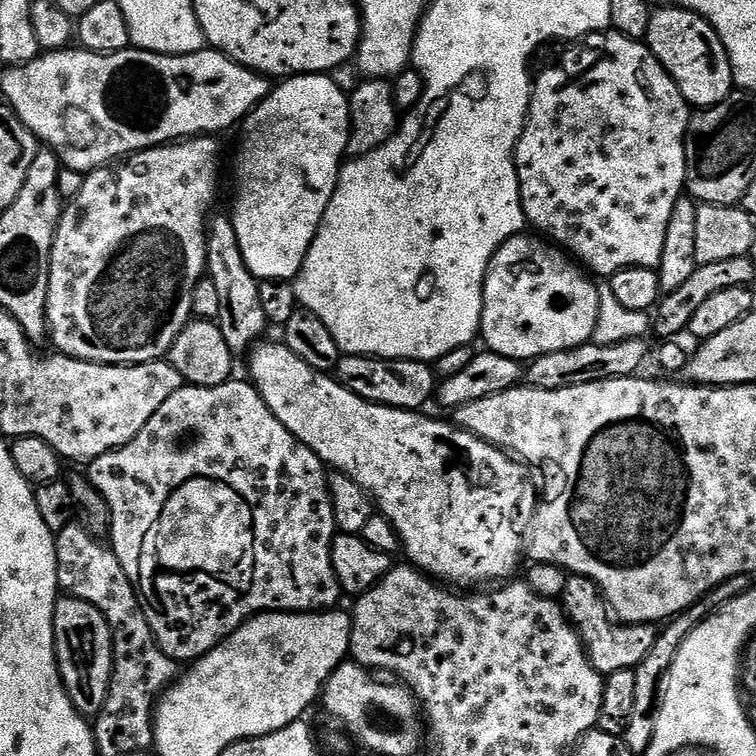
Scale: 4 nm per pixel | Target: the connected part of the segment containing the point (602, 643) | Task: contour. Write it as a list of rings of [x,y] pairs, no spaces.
[[[569,575],[562,603],[569,619],[580,633],[587,649],[592,665],[605,677],[618,670],[637,668],[650,654],[658,635],[655,624],[625,624],[617,617],[616,612],[597,587],[595,581],[585,576]]]

